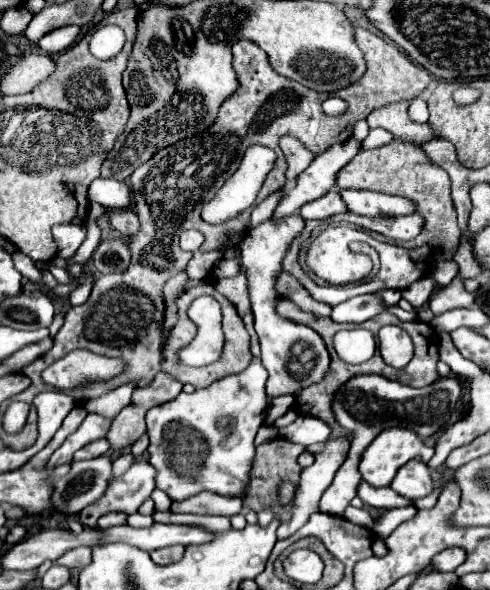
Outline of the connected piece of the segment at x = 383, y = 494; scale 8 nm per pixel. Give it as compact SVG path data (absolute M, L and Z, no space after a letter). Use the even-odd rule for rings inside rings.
M360 482L358 496L362 498L364 504L374 506L374 508L384 508L384 510L402 508L402 506L414 504L412 500L408 500L408 498L400 496L398 492L394 492L392 488L372 488L372 486L366 484L366 482Z

